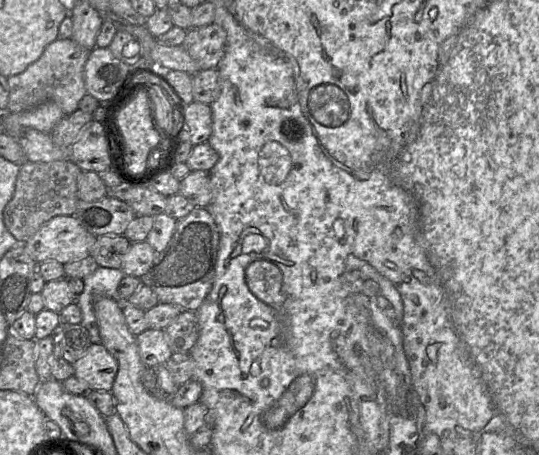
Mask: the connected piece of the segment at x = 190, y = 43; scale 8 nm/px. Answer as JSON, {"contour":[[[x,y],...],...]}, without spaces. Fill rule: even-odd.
{"contour":[[[215,22],[187,31],[182,46],[196,61],[199,70],[217,68],[226,46],[226,31]]]}

